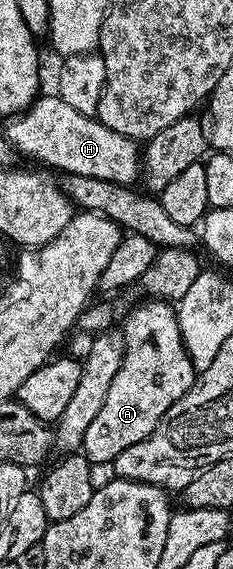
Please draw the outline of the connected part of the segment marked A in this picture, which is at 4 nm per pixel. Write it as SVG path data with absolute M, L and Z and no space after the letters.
M164 299L144 301L123 320L123 361L112 374L107 393L98 401L101 411L85 430L81 452L95 466L110 465L121 450L141 442L197 379L197 370L181 338L178 311Z

